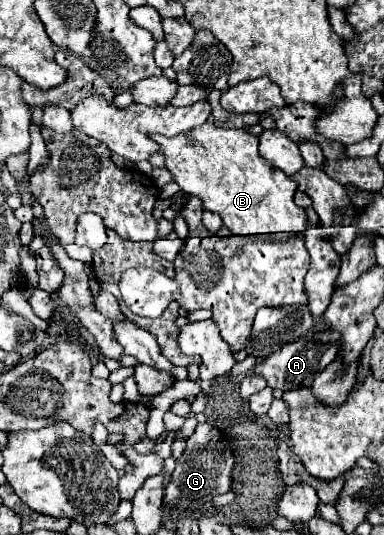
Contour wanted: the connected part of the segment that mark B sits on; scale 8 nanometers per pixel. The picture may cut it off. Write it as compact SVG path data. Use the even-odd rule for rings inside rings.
M205 123L193 129L191 135L153 135L151 139L161 145L165 167L173 173L181 191L199 197L205 211L219 213L231 235L279 235L305 231L309 227L305 209L297 207L293 201L297 191L295 181L263 161L257 135Z

